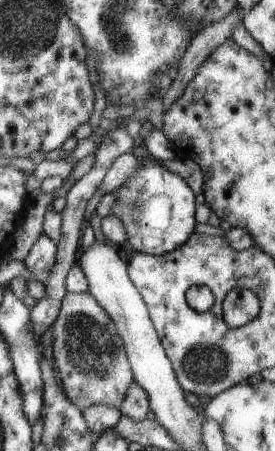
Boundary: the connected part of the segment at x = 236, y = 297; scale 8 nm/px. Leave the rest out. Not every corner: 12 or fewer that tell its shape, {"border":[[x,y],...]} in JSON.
{"border":[[243,287],[223,300],[223,320],[232,328],[259,315],[259,298]]}

